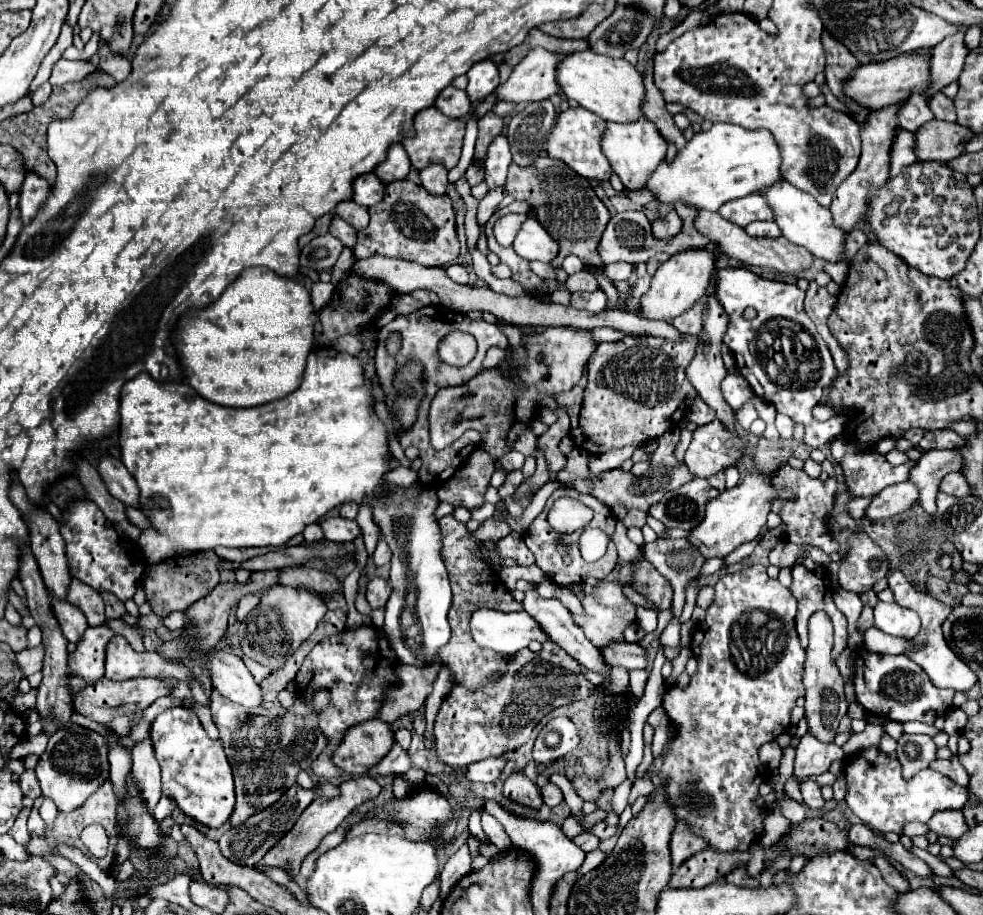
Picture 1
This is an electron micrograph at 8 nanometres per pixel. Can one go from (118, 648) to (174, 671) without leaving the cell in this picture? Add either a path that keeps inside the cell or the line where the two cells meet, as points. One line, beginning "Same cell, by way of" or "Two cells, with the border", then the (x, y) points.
Same cell, by way of (143, 664)

